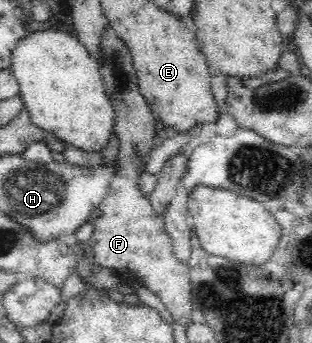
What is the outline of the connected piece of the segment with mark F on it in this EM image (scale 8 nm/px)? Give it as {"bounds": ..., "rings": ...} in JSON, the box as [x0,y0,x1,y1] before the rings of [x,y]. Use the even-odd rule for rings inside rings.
{"bounds":[87,25,193,327],"rings":[[[109,25],[102,32],[102,43],[100,46],[102,56],[97,59],[104,80],[105,92],[115,113],[113,130],[119,139],[119,167],[116,175],[111,178],[108,193],[99,206],[101,214],[95,218],[88,218],[87,223],[92,226],[92,234],[88,239],[88,246],[94,256],[95,266],[99,266],[101,269],[114,270],[120,279],[126,281],[126,284],[129,283],[148,288],[149,291],[161,299],[165,309],[171,313],[172,320],[187,327],[189,322],[191,322],[191,310],[193,310],[193,304],[189,302],[191,300],[191,284],[189,284],[190,273],[188,263],[183,263],[178,258],[175,258],[171,237],[164,227],[162,215],[154,212],[150,199],[144,197],[140,189],[137,188],[137,178],[139,178],[141,172],[144,172],[143,168],[146,165],[147,156],[155,143],[156,116],[144,96],[140,93],[127,45]]]}

